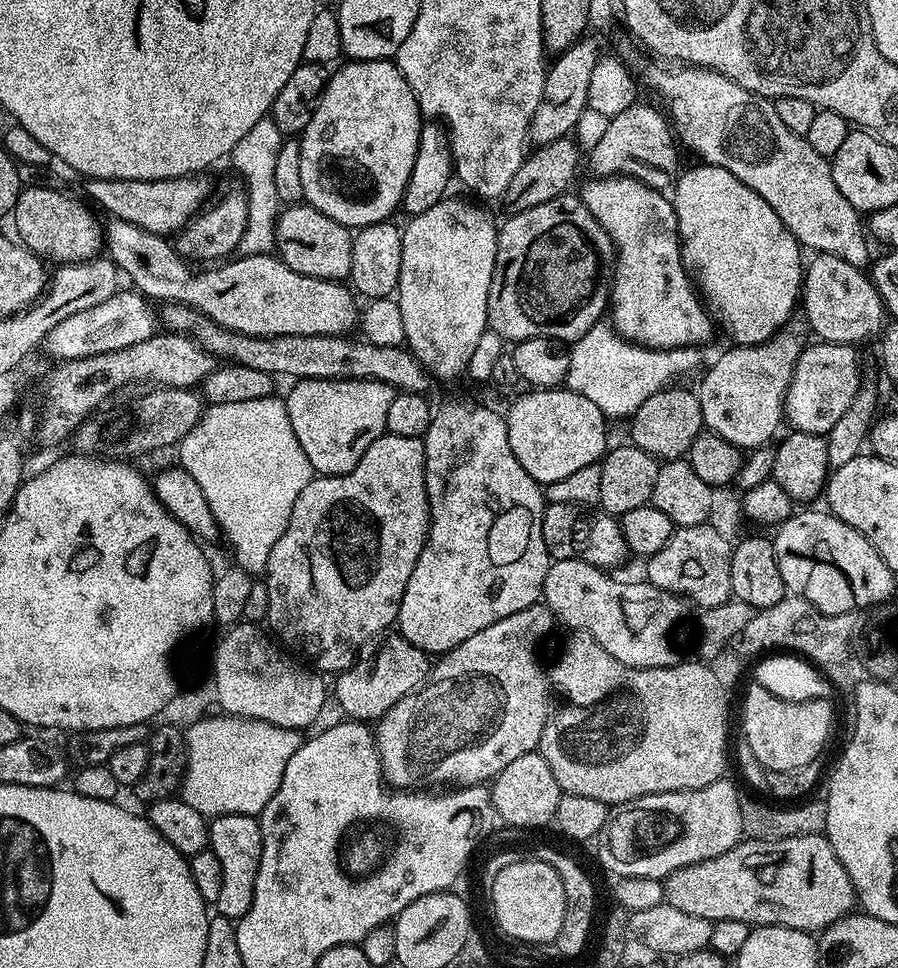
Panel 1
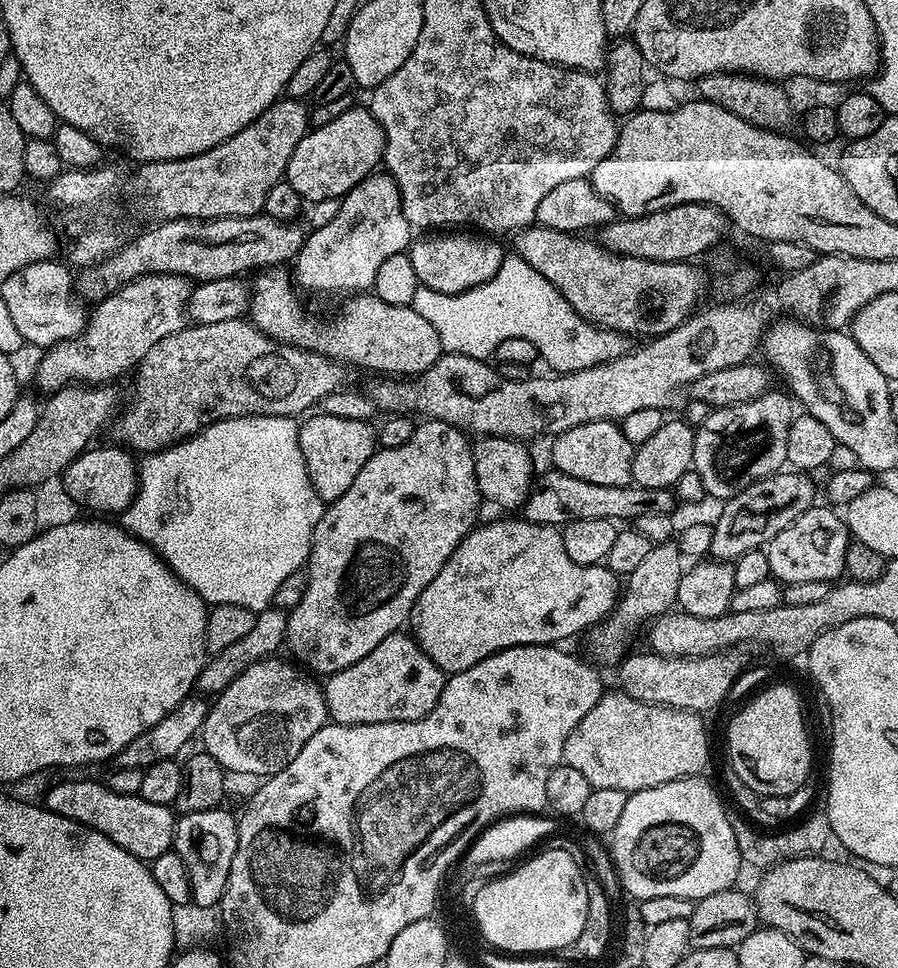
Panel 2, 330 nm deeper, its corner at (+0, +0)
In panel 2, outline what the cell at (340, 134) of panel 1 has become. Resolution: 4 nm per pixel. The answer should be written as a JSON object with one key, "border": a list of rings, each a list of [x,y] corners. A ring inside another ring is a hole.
{"border":[[[354,106],[346,110],[346,114],[338,114],[334,122],[326,122],[326,126],[312,128],[298,142],[294,154],[290,154],[286,182],[294,186],[301,201],[308,200],[332,200],[339,201],[350,189],[358,186],[365,178],[372,175],[381,167],[384,159],[384,131],[379,122],[374,118],[374,114],[367,107],[360,108]]]}

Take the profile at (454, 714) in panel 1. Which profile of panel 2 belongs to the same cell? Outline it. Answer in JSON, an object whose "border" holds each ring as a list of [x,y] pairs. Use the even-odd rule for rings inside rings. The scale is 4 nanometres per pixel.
{"border":[[[653,543],[650,554],[646,554],[646,559],[639,564],[638,570],[634,570],[626,578],[622,595],[617,599],[615,608],[603,621],[602,626],[597,627],[591,633],[593,642],[600,647],[596,656],[601,660],[601,662],[599,661],[601,665],[619,665],[629,651],[628,636],[635,634],[636,627],[644,623],[647,625],[664,612],[673,611],[674,605],[677,603],[676,595],[678,594],[680,576],[683,575],[686,568],[684,564],[680,565],[682,557],[679,543],[664,543]]]}

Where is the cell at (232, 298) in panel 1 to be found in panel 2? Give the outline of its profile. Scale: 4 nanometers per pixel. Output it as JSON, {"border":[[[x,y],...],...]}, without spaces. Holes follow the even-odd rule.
{"border":[[[265,269],[254,279],[248,311],[251,323],[282,344],[322,353],[329,359],[374,370],[376,374],[400,378],[424,373],[443,355],[437,330],[411,305],[393,306],[382,302],[373,293],[364,292],[349,299],[350,309],[347,312],[331,321],[319,322],[302,310],[293,279],[283,269]]]}

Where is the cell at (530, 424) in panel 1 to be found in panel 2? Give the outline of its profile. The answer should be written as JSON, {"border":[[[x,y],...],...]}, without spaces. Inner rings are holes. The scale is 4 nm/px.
{"border":[[[610,420],[586,422],[559,433],[552,444],[551,467],[562,474],[594,482],[601,486],[626,486],[632,483],[634,445],[626,438],[619,423]]]}

